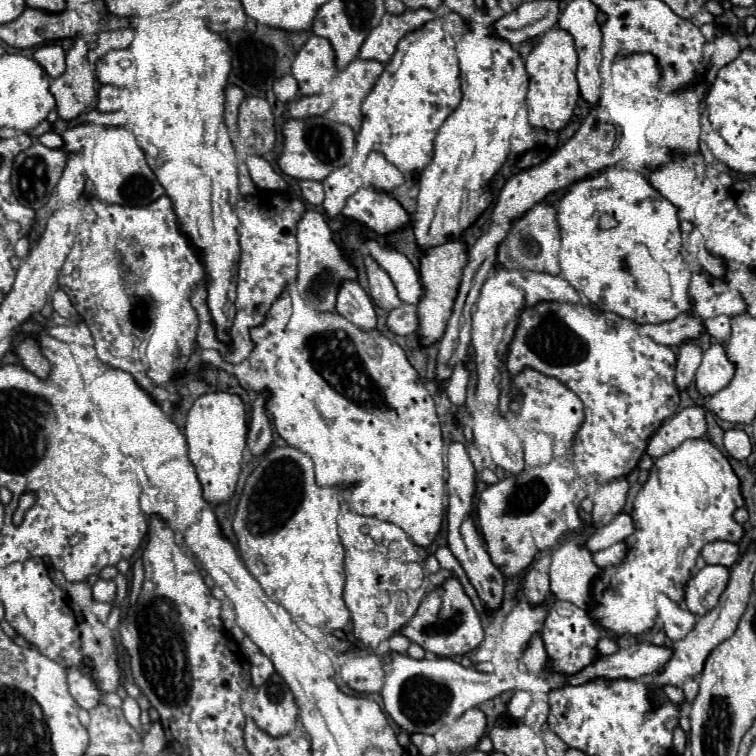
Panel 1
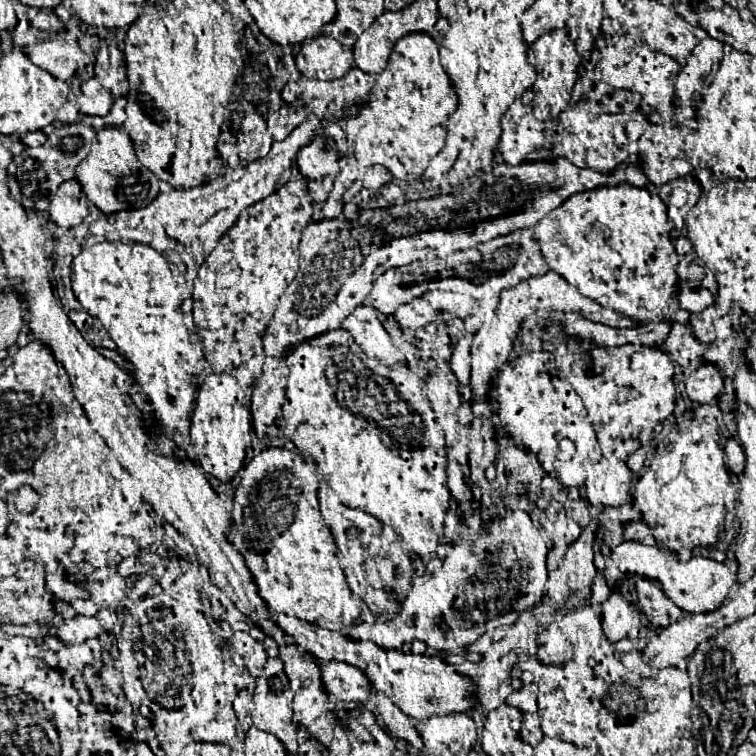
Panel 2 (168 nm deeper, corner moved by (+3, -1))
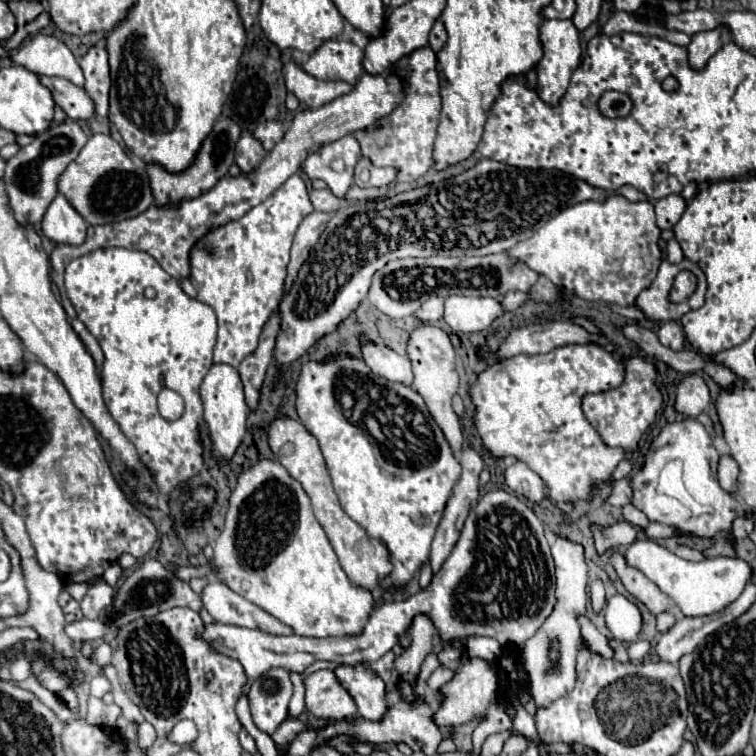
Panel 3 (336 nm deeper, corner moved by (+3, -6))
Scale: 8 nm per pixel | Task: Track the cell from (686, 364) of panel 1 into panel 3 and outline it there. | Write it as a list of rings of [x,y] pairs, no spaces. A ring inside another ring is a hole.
[[[677,321],[663,323],[657,331],[657,337],[665,347],[669,347],[673,351],[681,351],[685,347],[685,333],[683,333],[681,323],[677,323]]]

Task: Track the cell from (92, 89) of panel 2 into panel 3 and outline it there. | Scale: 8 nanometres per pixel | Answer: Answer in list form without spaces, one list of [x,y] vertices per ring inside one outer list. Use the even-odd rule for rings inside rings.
[[[41,77],[41,83],[45,83],[49,91],[53,91],[55,103],[67,113],[69,119],[85,121],[95,115],[95,103],[83,87],[77,87],[59,77]]]

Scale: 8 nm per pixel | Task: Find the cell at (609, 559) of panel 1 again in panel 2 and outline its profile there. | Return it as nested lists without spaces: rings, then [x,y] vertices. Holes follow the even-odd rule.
[[[621,540],[611,550],[611,558],[623,574],[637,574],[657,582],[661,590],[685,612],[709,612],[719,608],[735,582],[735,572],[731,572],[725,562],[703,556],[691,556],[687,562],[679,562],[671,554],[667,554],[665,548],[657,544],[647,546],[637,540]]]

